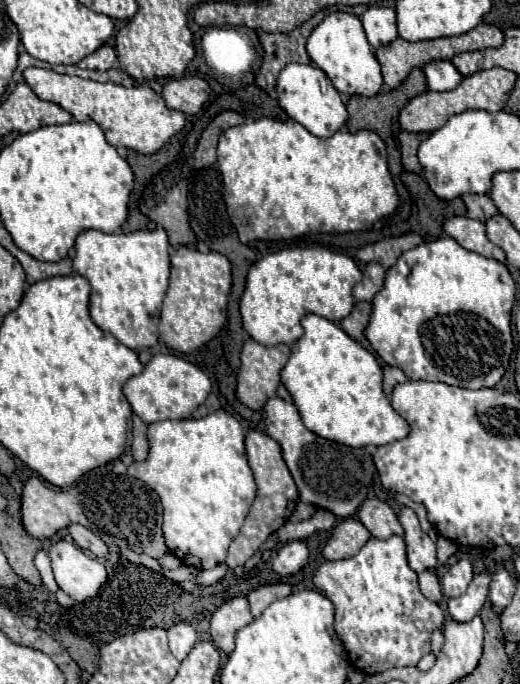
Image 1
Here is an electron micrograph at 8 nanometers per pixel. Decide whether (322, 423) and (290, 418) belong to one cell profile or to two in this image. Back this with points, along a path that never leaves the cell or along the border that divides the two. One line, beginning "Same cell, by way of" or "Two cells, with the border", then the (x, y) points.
Two cells, with the border (293, 403), (295, 403), (295, 406), (297, 406), (301, 413), (303, 424), (311, 432), (321, 436), (321, 438), (354, 448)

